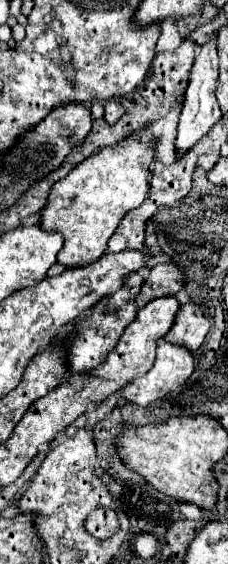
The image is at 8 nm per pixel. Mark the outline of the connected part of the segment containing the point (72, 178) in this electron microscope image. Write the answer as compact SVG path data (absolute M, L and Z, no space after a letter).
M138 134L104 148L74 166L62 180L52 186L46 208L42 210L40 226L44 230L62 232L64 248L58 252L58 262L64 266L90 264L106 252L108 240L120 220L142 206L148 192L148 172L154 162L154 140L142 142Z

